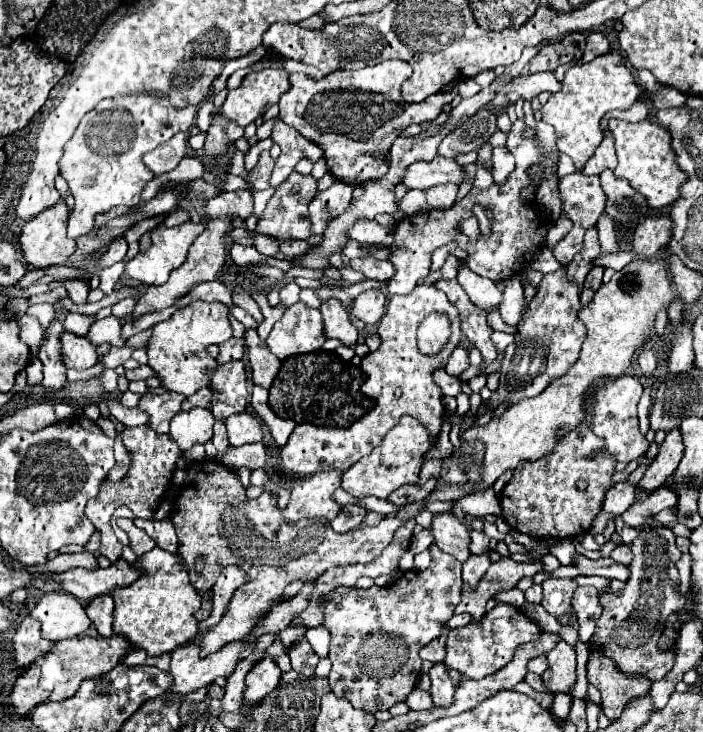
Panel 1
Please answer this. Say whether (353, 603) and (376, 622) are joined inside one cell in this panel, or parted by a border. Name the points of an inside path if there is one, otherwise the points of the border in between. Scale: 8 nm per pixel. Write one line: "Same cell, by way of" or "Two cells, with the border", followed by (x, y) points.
Same cell, by way of (361, 618)

